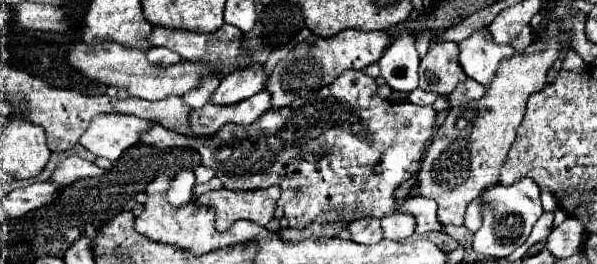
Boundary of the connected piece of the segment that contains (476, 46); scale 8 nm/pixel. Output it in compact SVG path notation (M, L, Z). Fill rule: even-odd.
M483 31L457 43L459 45L459 65L467 77L481 85L489 85L495 77L495 65L509 59L515 51L511 45L495 45L491 37Z

